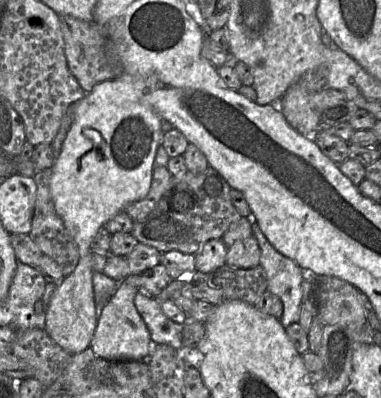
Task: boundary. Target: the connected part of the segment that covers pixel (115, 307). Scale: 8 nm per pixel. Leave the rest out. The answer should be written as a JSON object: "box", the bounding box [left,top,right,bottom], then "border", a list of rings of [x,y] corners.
{"box":[90,274,153,361],"border":[[[129,274],[119,283],[119,287],[107,305],[102,309],[92,337],[90,348],[106,360],[147,361],[153,345],[146,323],[134,304],[134,297],[141,288],[141,274]]]}

